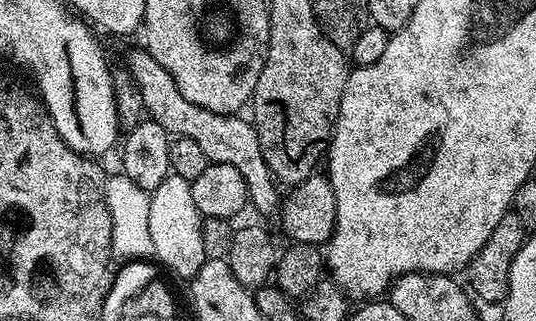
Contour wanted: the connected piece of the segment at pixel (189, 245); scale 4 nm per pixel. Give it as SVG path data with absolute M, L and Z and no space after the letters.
M170 173L152 192L149 199L151 206L148 225L154 257L183 280L192 279L206 262L202 240L202 215L195 206L191 193L191 182Z

